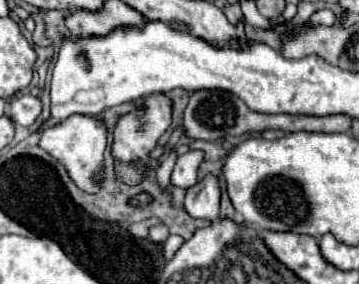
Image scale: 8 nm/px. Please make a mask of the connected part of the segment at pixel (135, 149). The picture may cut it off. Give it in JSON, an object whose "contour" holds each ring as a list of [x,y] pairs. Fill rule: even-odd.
{"contour":[[[153,94],[147,96],[145,102],[137,108],[133,108],[129,114],[119,116],[115,130],[113,130],[113,142],[111,142],[111,154],[113,158],[121,162],[133,162],[139,158],[145,158],[159,142],[159,138],[167,132],[171,126],[171,100],[167,94]]]}

